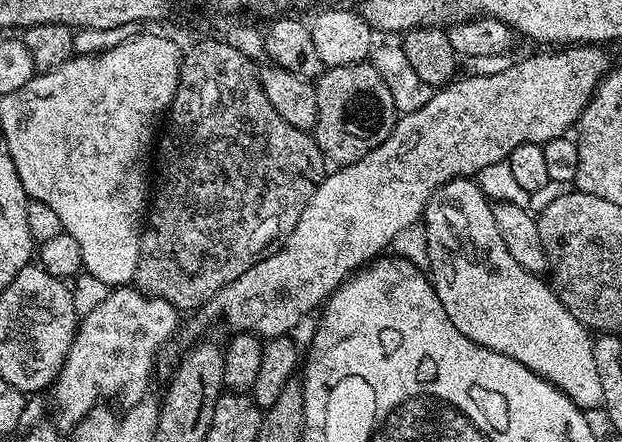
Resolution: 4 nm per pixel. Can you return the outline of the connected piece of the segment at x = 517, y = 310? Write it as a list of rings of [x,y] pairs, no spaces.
[[[457,178],[443,184],[425,206],[422,223],[428,239],[429,260],[427,267],[430,269],[430,279],[434,290],[438,294],[438,302],[442,302],[442,310],[446,310],[446,318],[450,318],[450,322],[454,322],[456,329],[462,334],[466,334],[466,338],[470,338],[470,342],[478,342],[478,346],[486,346],[498,354],[506,354],[506,358],[514,358],[514,362],[522,362],[522,366],[534,370],[534,374],[538,374],[544,380],[549,380],[554,387],[565,392],[582,410],[589,410],[588,408],[599,409],[604,403],[602,382],[598,382],[598,366],[594,366],[593,337],[590,335],[589,329],[584,328],[582,322],[578,322],[578,318],[574,318],[574,314],[570,314],[570,310],[566,310],[566,306],[560,301],[560,297],[545,281],[545,285],[540,281],[543,279],[539,275],[528,272],[522,266],[518,266],[518,262],[514,262],[510,250],[506,250],[506,242],[502,242],[502,234],[498,234],[498,222],[494,222],[492,204],[488,197],[482,194],[482,190],[476,185],[475,179]]]

